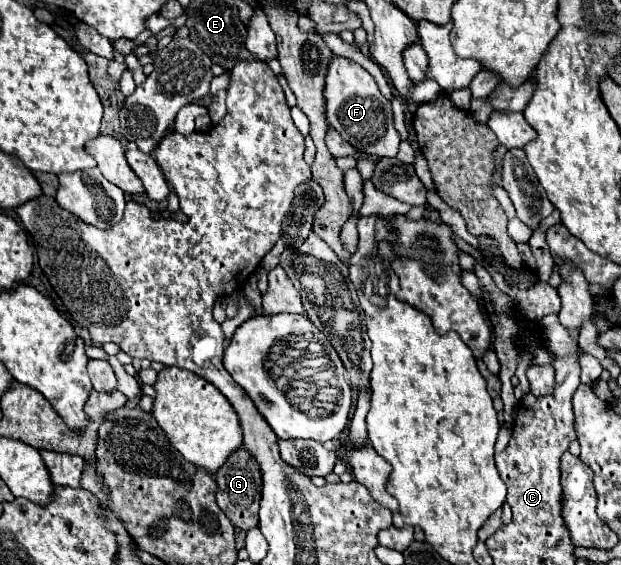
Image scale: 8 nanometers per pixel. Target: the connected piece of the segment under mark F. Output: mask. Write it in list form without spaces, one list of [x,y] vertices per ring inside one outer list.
[[[334,56],[326,74],[324,98],[326,98],[328,124],[334,130],[338,130],[346,142],[376,158],[396,156],[400,138],[392,124],[392,106],[380,94],[374,78],[360,64]]]

